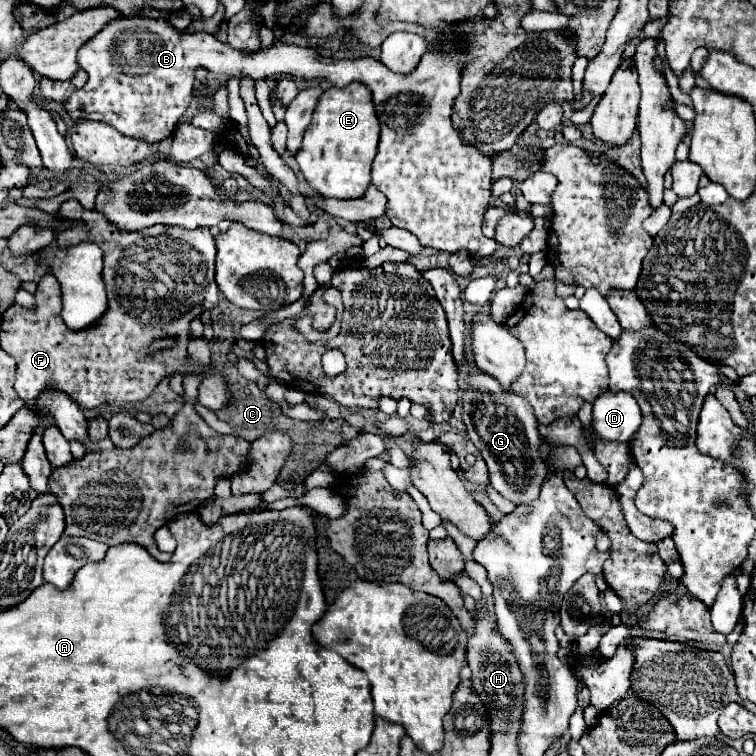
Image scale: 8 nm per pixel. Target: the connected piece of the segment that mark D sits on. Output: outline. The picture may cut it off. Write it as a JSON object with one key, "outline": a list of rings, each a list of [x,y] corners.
{"outline":[[[606,391],[594,401],[592,427],[584,431],[586,441],[630,441],[642,423],[640,407],[630,393]]]}

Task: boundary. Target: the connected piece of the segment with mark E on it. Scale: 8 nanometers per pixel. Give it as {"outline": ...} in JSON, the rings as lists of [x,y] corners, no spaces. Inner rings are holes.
{"outline":[[[350,83],[344,89],[326,89],[312,113],[312,121],[304,133],[304,147],[296,161],[308,185],[322,197],[358,199],[370,185],[370,169],[378,151],[380,123],[374,111],[372,93],[362,83]]]}

